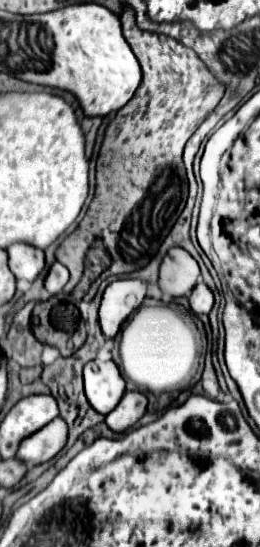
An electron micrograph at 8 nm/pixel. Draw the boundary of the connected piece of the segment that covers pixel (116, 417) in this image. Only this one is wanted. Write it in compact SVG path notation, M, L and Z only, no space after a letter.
M126 392L120 404L106 414L106 424L114 432L126 432L130 426L134 426L146 412L148 398L142 392Z

